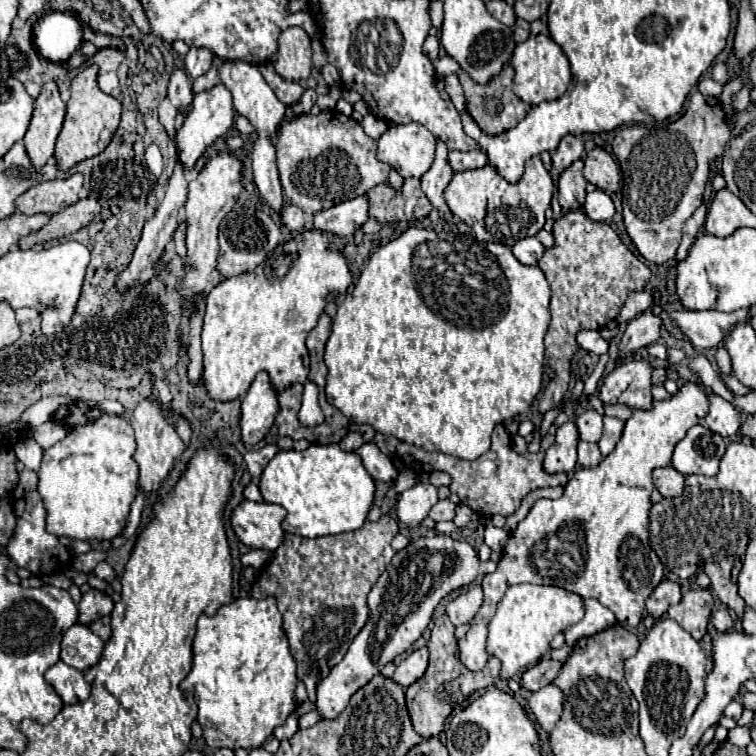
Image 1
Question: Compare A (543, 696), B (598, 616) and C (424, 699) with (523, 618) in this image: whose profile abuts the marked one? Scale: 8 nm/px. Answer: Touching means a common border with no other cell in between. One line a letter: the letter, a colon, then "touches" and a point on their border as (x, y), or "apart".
A: apart
B: touches (581, 616)
C: touches (501, 663)

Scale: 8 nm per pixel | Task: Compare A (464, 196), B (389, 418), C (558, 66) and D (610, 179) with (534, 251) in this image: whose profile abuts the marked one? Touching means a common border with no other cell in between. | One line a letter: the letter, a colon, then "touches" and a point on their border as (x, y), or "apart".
A: touches (522, 238)
B: touches (520, 261)
C: apart
D: apart

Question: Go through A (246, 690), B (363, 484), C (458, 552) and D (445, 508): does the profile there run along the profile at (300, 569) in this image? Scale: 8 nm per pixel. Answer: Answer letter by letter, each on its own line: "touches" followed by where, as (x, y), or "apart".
A: touches (282, 629)
B: touches (324, 535)
C: touches (368, 605)
D: apart

